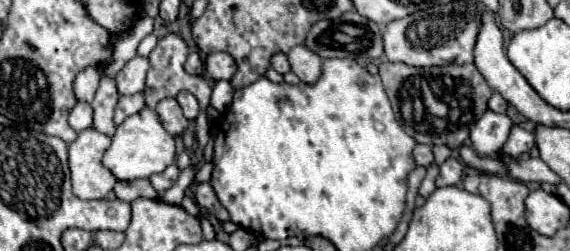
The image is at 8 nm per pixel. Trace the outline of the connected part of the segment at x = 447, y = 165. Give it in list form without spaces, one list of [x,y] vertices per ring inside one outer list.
[[[446,159],[440,165],[440,175],[436,179],[436,187],[446,187],[446,185],[458,185],[462,179],[464,165],[458,159]]]

